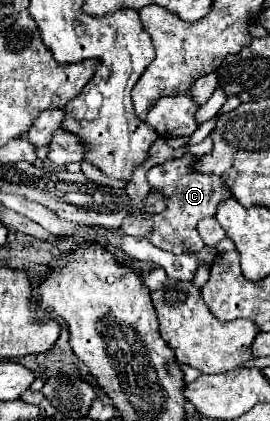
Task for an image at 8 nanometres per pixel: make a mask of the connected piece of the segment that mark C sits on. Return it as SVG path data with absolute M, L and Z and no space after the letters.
M183 155L179 159L165 161L161 165L155 165L153 169L147 171L147 181L153 185L153 189L163 189L165 195L169 197L165 211L151 215L147 219L143 217L127 217L123 223L123 233L125 235L135 235L135 237L145 237L159 249L171 251L171 253L197 253L197 249L203 249L203 241L197 233L197 223L205 217L215 215L217 205L227 199L231 193L225 189L225 181L221 177L213 177L207 173L197 173L193 169L193 161L197 161L195 155Z

